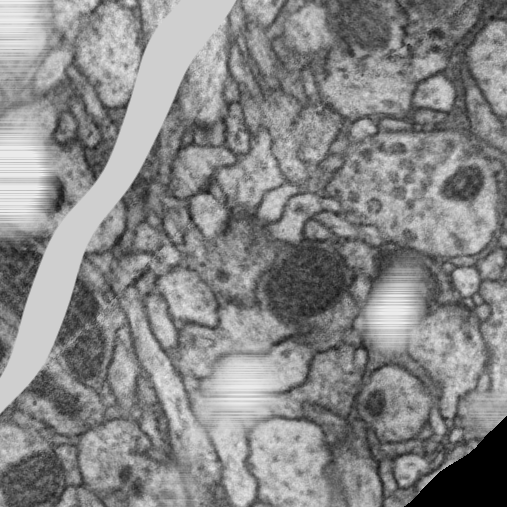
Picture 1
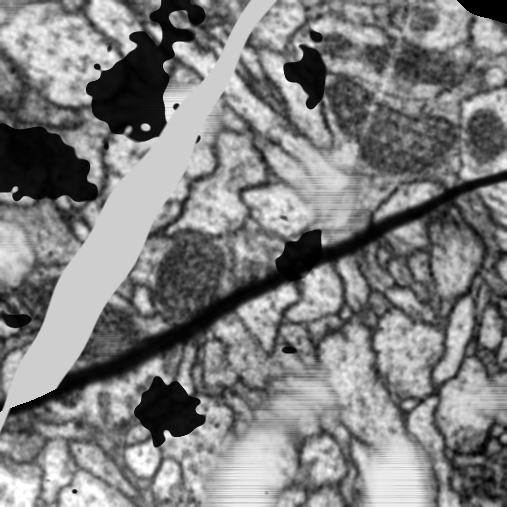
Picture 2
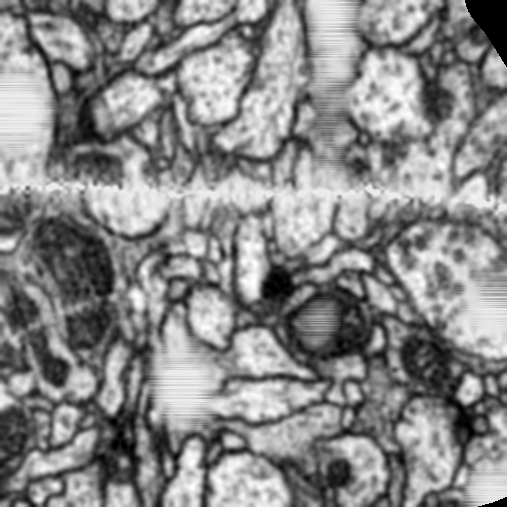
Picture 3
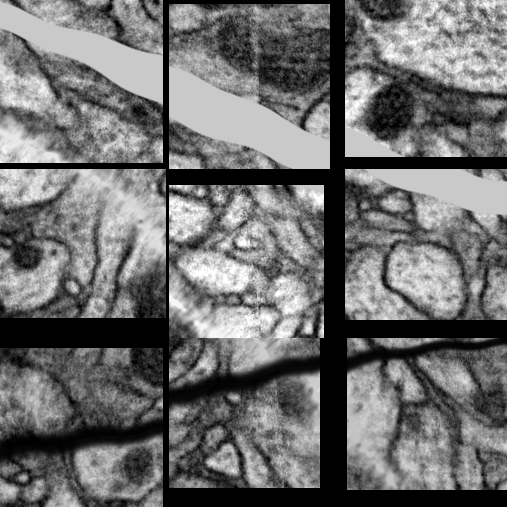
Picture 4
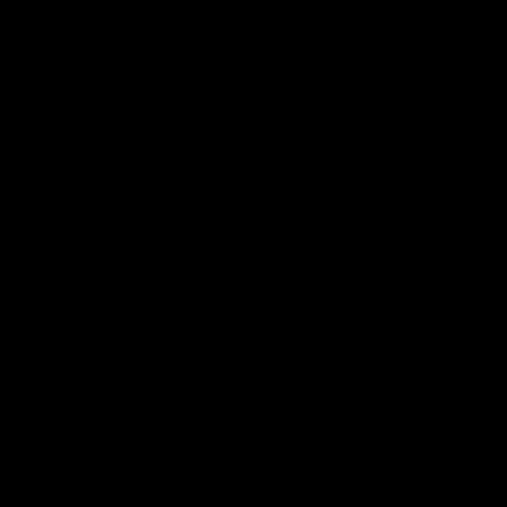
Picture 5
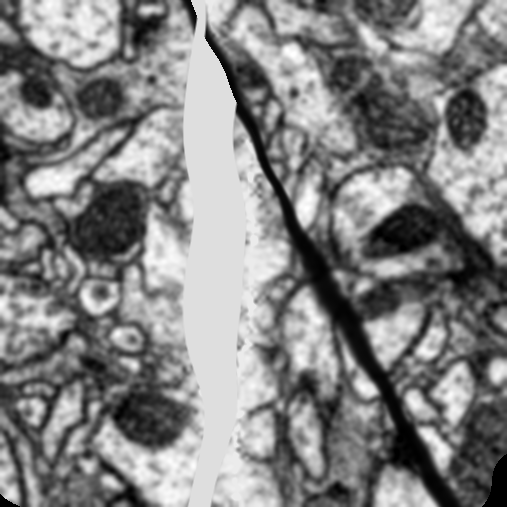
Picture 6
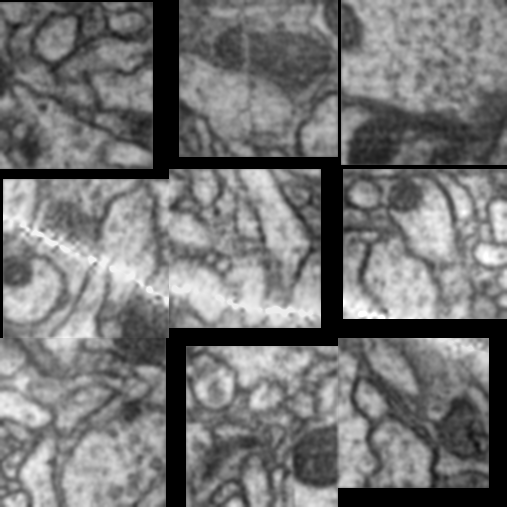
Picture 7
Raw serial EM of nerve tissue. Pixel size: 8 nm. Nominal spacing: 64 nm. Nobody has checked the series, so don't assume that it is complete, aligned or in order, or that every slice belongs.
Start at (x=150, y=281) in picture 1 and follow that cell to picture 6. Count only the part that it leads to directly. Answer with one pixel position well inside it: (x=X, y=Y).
(x=274, y=152)

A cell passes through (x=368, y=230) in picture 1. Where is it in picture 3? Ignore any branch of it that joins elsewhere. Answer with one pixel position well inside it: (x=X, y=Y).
(x=408, y=313)

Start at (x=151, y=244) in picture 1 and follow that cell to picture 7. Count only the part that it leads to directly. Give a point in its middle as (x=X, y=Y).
(x=248, y=224)

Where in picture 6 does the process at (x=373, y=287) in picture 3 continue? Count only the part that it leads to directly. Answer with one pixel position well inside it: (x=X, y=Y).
(x=62, y=269)

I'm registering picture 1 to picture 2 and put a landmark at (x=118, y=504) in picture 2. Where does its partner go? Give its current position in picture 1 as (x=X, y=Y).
(x=484, y=70)

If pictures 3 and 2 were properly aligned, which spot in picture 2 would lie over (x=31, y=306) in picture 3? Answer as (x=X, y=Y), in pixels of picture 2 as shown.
(x=407, y=76)

